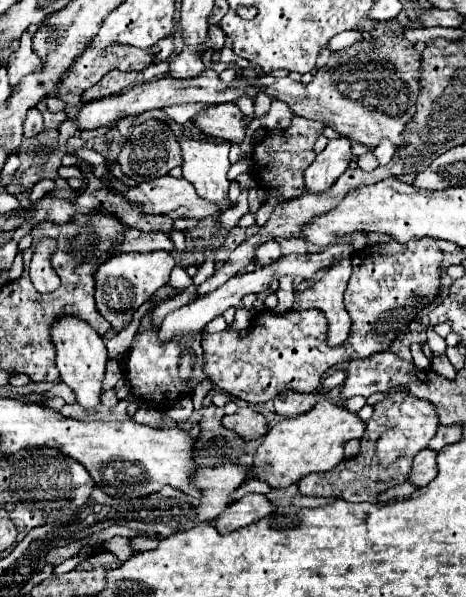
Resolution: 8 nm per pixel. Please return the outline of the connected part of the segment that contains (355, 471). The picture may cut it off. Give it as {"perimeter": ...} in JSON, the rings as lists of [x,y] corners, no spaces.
{"perimeter":[[[393,394],[375,404],[373,418],[367,422],[365,436],[361,438],[361,450],[355,458],[343,460],[337,468],[323,474],[309,474],[297,483],[301,494],[307,496],[333,496],[351,502],[377,502],[379,494],[391,486],[409,480],[413,458],[421,452],[439,428],[439,416],[435,406],[413,396]]]}

